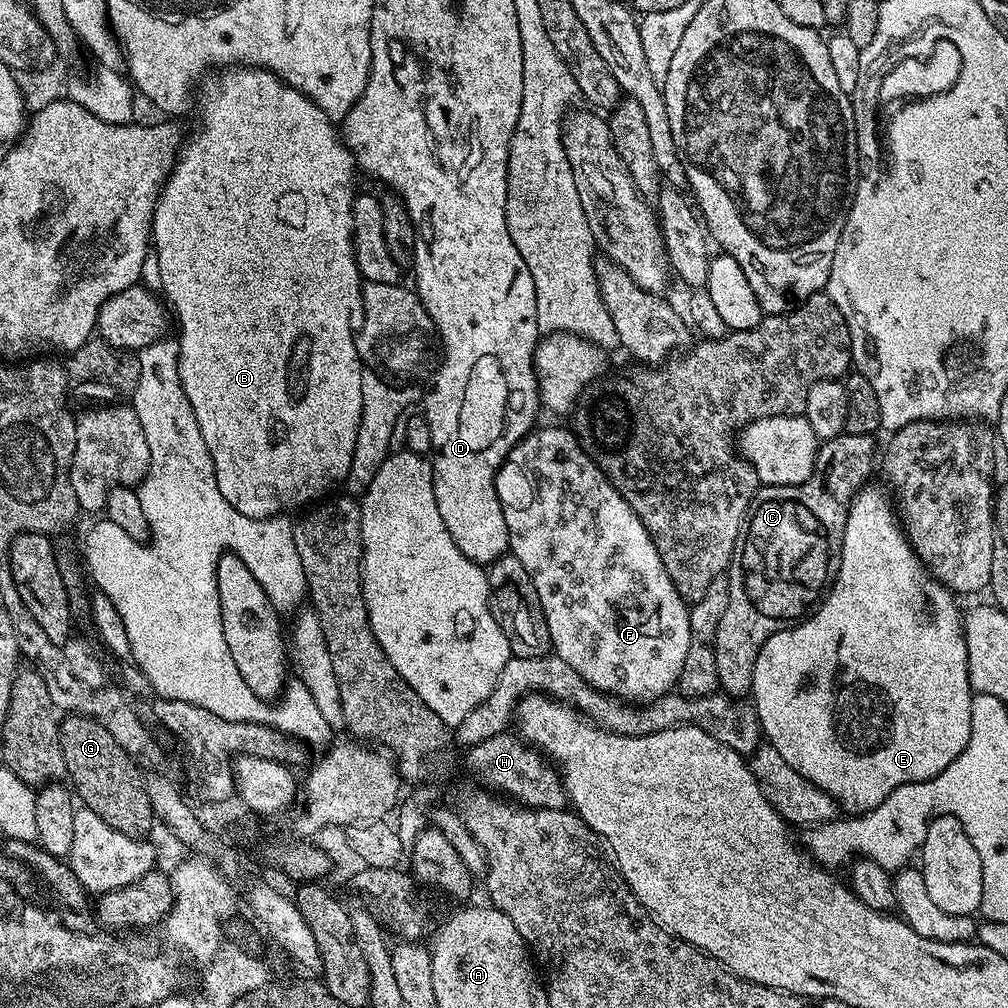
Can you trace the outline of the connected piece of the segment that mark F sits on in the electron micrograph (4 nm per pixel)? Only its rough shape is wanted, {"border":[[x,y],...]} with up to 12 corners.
{"border":[[575,431],[496,471],[551,651],[665,696],[689,605]]}

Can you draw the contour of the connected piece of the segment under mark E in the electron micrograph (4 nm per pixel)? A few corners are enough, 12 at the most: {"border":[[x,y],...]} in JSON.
{"border":[[889,493],[766,638],[761,733],[848,814],[970,742],[962,608]]}

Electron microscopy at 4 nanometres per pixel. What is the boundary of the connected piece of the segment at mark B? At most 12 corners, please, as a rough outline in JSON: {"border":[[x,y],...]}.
{"border":[[274,72],[199,85],[156,199],[238,514],[347,481],[354,161]]}

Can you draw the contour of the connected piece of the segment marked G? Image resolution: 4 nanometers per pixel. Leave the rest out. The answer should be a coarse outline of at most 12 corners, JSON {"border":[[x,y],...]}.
{"border":[[94,718],[60,721],[83,807],[127,836],[154,825],[137,761]]}

